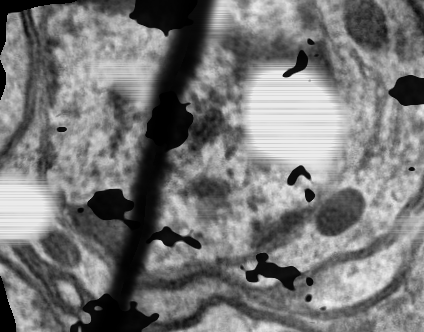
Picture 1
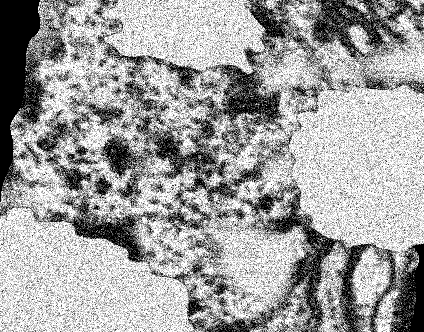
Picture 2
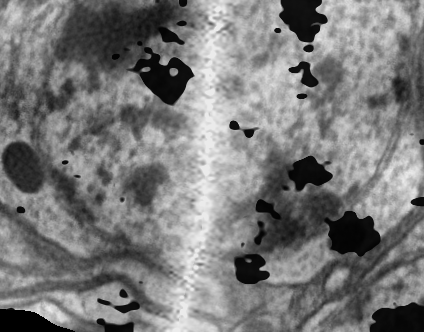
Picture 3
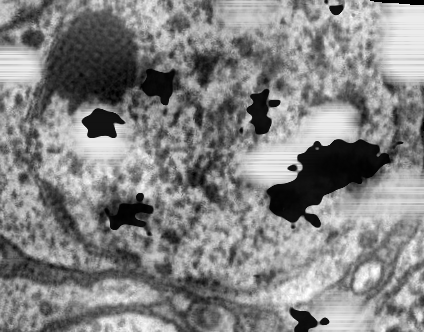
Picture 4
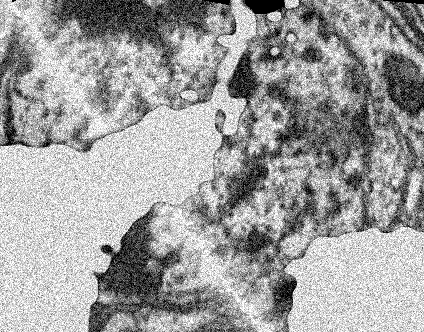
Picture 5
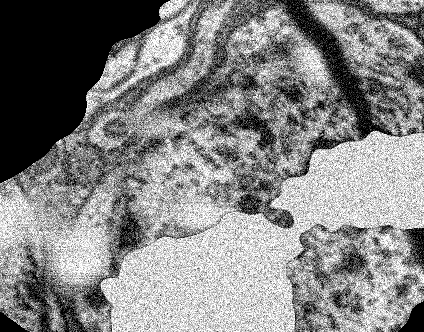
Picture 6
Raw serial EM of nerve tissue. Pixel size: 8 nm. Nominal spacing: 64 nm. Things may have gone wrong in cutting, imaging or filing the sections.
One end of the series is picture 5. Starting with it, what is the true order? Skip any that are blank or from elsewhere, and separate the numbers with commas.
5, 1, 3, 6, 2, 4

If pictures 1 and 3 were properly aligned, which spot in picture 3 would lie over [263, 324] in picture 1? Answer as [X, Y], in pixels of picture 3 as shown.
[72, 293]

